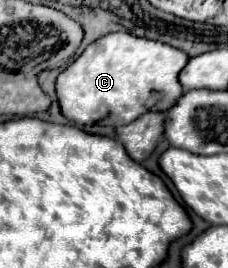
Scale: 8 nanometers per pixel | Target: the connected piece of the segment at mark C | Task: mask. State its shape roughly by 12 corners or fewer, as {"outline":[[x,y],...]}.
{"outline":[[111,32],[55,80],[79,126],[125,126],[183,94],[189,56]]}

